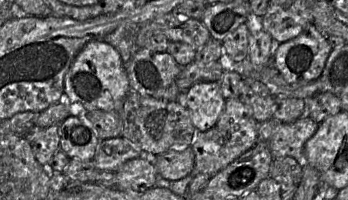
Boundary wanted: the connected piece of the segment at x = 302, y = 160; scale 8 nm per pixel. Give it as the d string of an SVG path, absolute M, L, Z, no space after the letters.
M307 115L294 123L283 124L274 119L259 123L259 140L268 142L273 159L291 157L303 168L307 165L305 144L315 134L318 125Z

